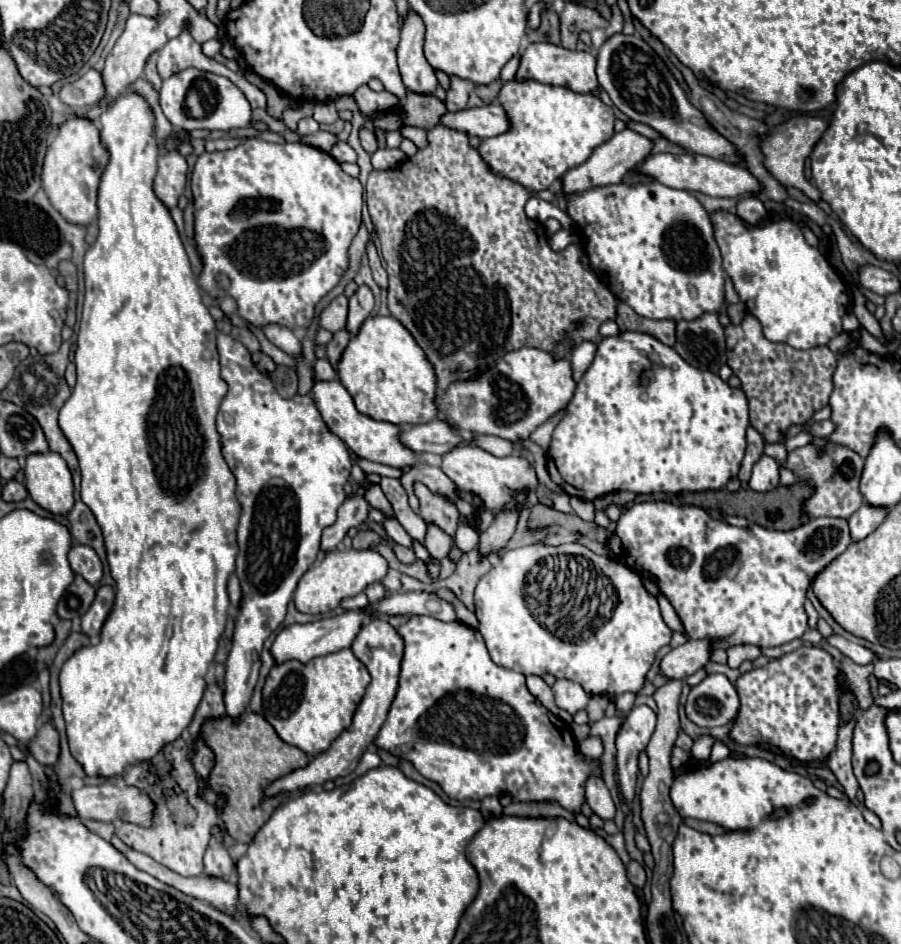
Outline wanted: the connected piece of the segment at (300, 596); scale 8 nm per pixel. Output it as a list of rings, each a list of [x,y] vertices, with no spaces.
[[[335,549],[331,553],[325,555],[325,559],[317,565],[313,565],[301,579],[295,591],[295,607],[301,613],[309,613],[309,615],[321,615],[327,613],[331,609],[335,609],[341,599],[345,597],[353,597],[361,591],[365,591],[367,585],[381,581],[389,571],[387,561],[371,549],[365,551],[357,551],[357,549]]]

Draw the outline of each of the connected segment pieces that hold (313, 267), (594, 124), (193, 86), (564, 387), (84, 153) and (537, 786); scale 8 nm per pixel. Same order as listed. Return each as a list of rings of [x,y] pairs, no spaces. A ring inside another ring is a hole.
[[[251,137],[245,143],[237,145],[235,149],[227,149],[227,151],[215,151],[215,153],[203,153],[199,155],[195,169],[191,173],[191,189],[193,189],[193,203],[195,203],[195,245],[197,245],[197,253],[203,261],[203,269],[199,275],[199,287],[213,299],[217,297],[233,297],[237,301],[239,307],[239,315],[249,321],[255,327],[265,327],[265,325],[281,325],[287,327],[291,331],[295,329],[307,329],[309,323],[313,321],[313,311],[315,305],[341,281],[343,273],[347,271],[349,265],[349,257],[347,257],[347,249],[353,241],[353,237],[357,235],[359,223],[361,223],[361,207],[363,207],[363,187],[361,183],[347,175],[341,165],[337,161],[333,161],[333,157],[317,147],[305,145],[305,143],[267,143],[259,137]],[[217,273],[225,273],[231,279],[231,287],[229,289],[219,289],[215,283],[215,275]]]
[[[509,81],[501,87],[499,103],[509,115],[511,129],[499,137],[483,139],[479,153],[495,173],[533,191],[547,189],[569,169],[585,163],[595,147],[613,137],[613,109],[593,93],[575,93],[537,81]]]
[[[189,67],[165,79],[159,93],[161,93],[161,109],[173,127],[179,127],[185,131],[193,131],[193,129],[229,131],[229,129],[253,125],[251,105],[247,97],[227,77]]]
[[[523,347],[507,353],[483,375],[457,381],[447,391],[439,391],[435,403],[451,417],[451,425],[461,433],[497,435],[511,443],[519,443],[559,413],[571,401],[575,387],[577,383],[569,359],[555,359],[549,351]]]
[[[71,115],[59,127],[59,133],[45,155],[41,183],[51,205],[63,215],[65,221],[83,227],[97,221],[97,187],[107,159],[109,155],[107,149],[101,145],[99,129],[95,123]]]
[[[411,617],[399,627],[399,633],[405,639],[401,679],[387,721],[375,739],[377,747],[411,761],[423,777],[437,781],[457,801],[481,801],[507,793],[513,801],[557,801],[569,813],[581,813],[585,781],[603,775],[601,763],[579,753],[571,727],[529,693],[523,673],[493,663],[481,633],[459,621],[443,623],[435,617]]]

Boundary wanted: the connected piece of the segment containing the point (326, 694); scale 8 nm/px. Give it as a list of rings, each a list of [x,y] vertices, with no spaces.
[[[339,649],[337,653],[313,657],[307,663],[295,659],[285,661],[275,665],[265,679],[263,717],[273,725],[285,743],[299,747],[309,757],[317,757],[329,749],[343,729],[351,725],[353,713],[361,703],[369,681],[369,671],[351,649]]]

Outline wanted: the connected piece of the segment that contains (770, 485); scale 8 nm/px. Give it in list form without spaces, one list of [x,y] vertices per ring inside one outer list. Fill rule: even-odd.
[[[761,455],[761,459],[753,467],[753,475],[749,479],[749,487],[753,491],[771,491],[779,485],[779,465],[773,457]]]

